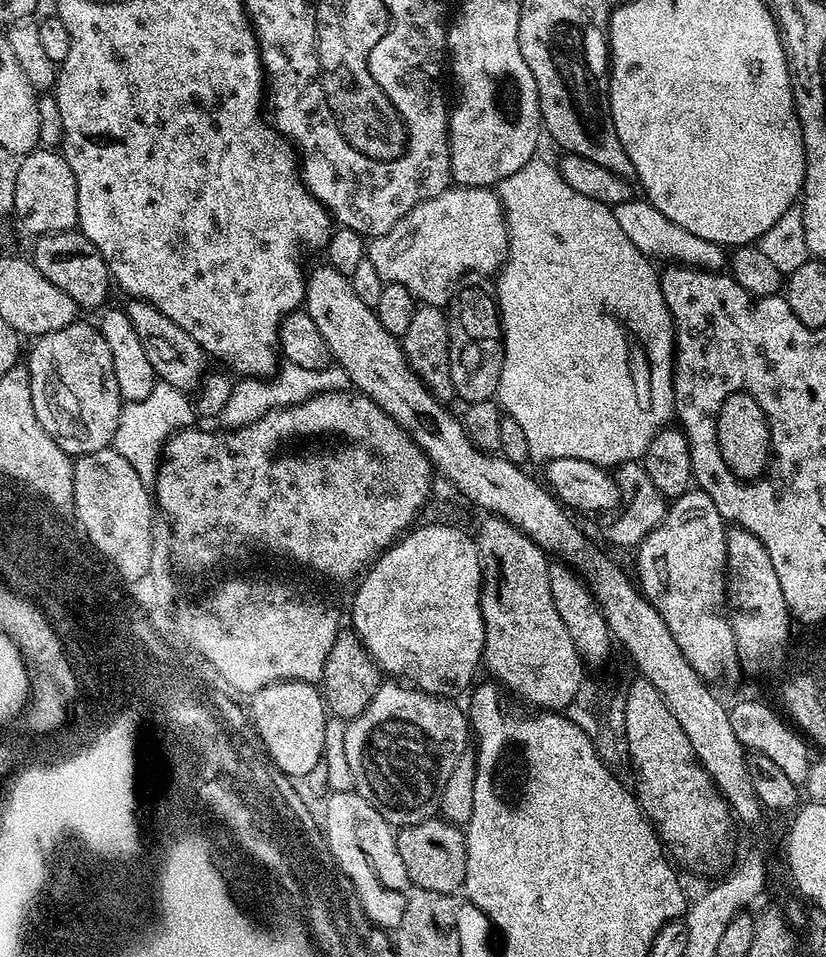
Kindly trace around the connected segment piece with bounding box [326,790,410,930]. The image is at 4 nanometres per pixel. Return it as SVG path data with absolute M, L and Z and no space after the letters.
M354 790L333 791L327 800L326 830L332 840L332 851L334 858L342 864L345 872L350 874L360 890L360 896L364 900L364 906L368 914L382 922L382 929L394 930L401 924L402 914L405 913L405 902L407 900L407 889L409 878L402 857L397 850L396 834L388 820L382 818L378 810L357 794Z

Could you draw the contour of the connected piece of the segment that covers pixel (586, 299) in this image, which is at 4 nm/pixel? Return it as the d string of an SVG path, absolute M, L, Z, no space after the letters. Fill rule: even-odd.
M533 158L529 164L522 166L522 170L518 170L514 174L510 174L505 180L500 181L498 185L498 195L500 204L504 208L504 219L508 222L508 257L504 259L504 267L498 273L500 281L496 284L495 299L498 301L498 311L500 313L500 323L502 325L502 339L504 342L504 361L502 362L502 378L500 379L500 391L498 393L499 403L502 405L503 411L507 415L514 418L514 422L518 422L518 426L522 426L522 430L526 430L526 442L528 443L528 451L531 459L547 462L554 458L582 458L586 462L594 462L601 466L619 466L625 464L628 460L639 461L645 450L650 446L650 442L654 442L654 438L663 430L669 427L670 421L674 416L674 401L672 399L672 374L674 371L674 353L676 350L676 329L672 326L672 315L666 306L666 298L662 296L662 286L660 285L660 272L657 266L649 257L641 253L634 243L630 242L625 231L618 226L618 221L612 213L612 208L607 204L586 198L586 194L578 194L578 190L574 190L574 186L566 183L560 177L559 167L547 164L541 158Z

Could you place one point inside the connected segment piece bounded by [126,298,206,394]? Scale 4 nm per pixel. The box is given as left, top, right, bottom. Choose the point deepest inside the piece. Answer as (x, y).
(178, 361)

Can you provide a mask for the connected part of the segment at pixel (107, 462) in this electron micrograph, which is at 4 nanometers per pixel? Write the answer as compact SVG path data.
M109 446L102 450L94 450L85 456L75 457L72 465L74 470L74 498L71 507L76 508L77 525L88 530L92 538L107 556L115 563L116 571L123 572L123 577L138 579L144 573L144 568L153 566L152 558L152 508L154 512L154 496L149 485L142 478L138 478L138 470L122 458L115 448Z

